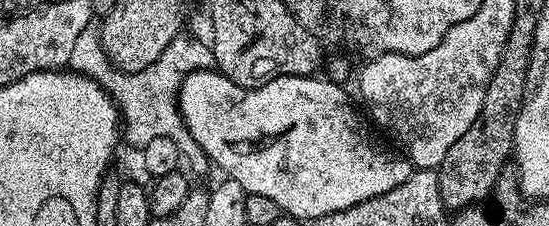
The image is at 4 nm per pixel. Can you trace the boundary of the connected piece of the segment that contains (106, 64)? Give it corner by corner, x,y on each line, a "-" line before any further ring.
91,25
79,33
71,53
68,68
77,74
86,75
95,80
113,97
123,114
123,127
133,135
150,137
153,135
169,135
181,137
186,134
185,121
181,118
181,86
187,77
196,71
206,70
207,43
201,39
192,39
188,33
182,33
159,53
159,61
147,65
147,69
130,71
124,66
116,67
112,63
110,52
103,47
101,31
98,26

